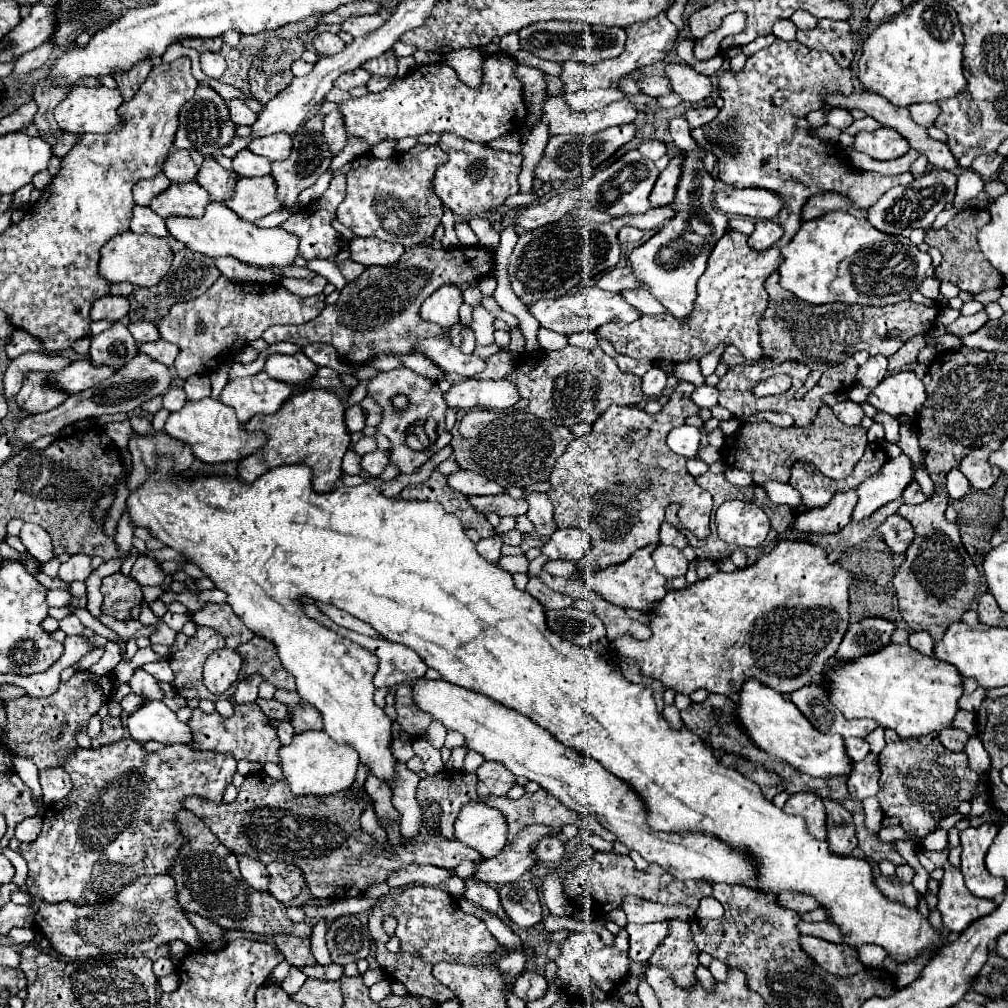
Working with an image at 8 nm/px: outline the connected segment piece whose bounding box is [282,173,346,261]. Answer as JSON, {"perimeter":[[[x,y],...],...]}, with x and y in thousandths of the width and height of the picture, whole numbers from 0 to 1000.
{"perimeter":[[[333,172],[327,180],[327,186],[321,189],[321,193],[315,199],[304,203],[296,211],[292,211],[286,219],[280,221],[280,227],[292,231],[298,237],[298,255],[302,255],[304,259],[308,259],[308,257],[327,257],[327,255],[335,253],[337,231],[327,223],[327,219],[331,217],[333,205],[341,197],[341,193],[343,193],[343,176],[339,172]]]}

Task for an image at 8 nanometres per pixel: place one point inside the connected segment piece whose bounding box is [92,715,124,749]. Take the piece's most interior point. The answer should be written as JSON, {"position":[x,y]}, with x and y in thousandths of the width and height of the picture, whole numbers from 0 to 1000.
{"position":[110,726]}

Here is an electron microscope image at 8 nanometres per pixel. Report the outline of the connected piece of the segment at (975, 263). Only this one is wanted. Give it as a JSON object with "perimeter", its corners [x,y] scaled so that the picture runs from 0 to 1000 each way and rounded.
{"perimeter":[[[960,205],[954,211],[950,211],[946,217],[942,217],[935,227],[921,227],[919,229],[917,241],[933,247],[933,251],[935,251],[935,261],[929,267],[929,273],[927,273],[931,279],[942,279],[952,289],[960,289],[960,291],[966,291],[966,293],[976,289],[976,287],[994,285],[992,271],[978,259],[978,255],[974,255],[974,249],[970,247],[970,239],[968,239],[970,227],[974,223],[978,223],[980,219],[982,219],[982,213],[980,213],[978,207]]]}

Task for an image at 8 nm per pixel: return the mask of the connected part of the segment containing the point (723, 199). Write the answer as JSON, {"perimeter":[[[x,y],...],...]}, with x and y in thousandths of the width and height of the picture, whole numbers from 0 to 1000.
{"perimeter":[[[722,188],[710,193],[710,203],[716,211],[740,213],[750,217],[766,217],[776,205],[776,197],[758,188]]]}

